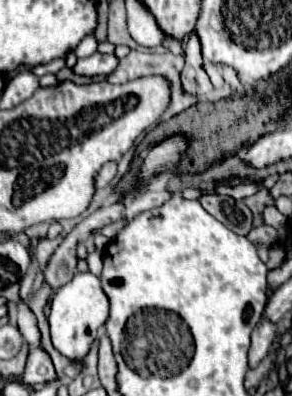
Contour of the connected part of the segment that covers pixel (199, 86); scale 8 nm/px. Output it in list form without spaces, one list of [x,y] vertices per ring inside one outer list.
[[[196,31],[190,33],[190,39],[184,43],[184,55],[186,65],[182,71],[182,85],[192,95],[204,95],[212,89],[210,77],[204,71],[204,59],[202,59],[202,45],[196,35]]]

